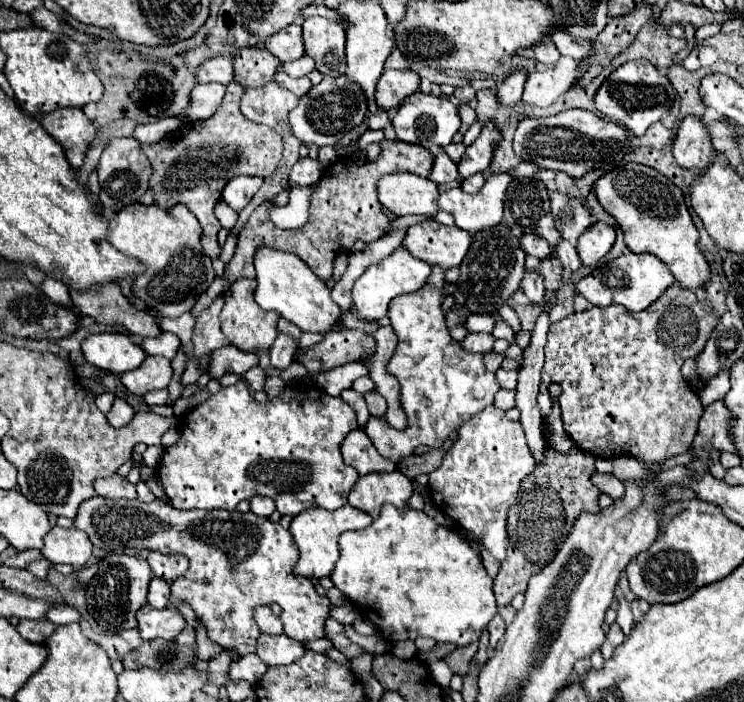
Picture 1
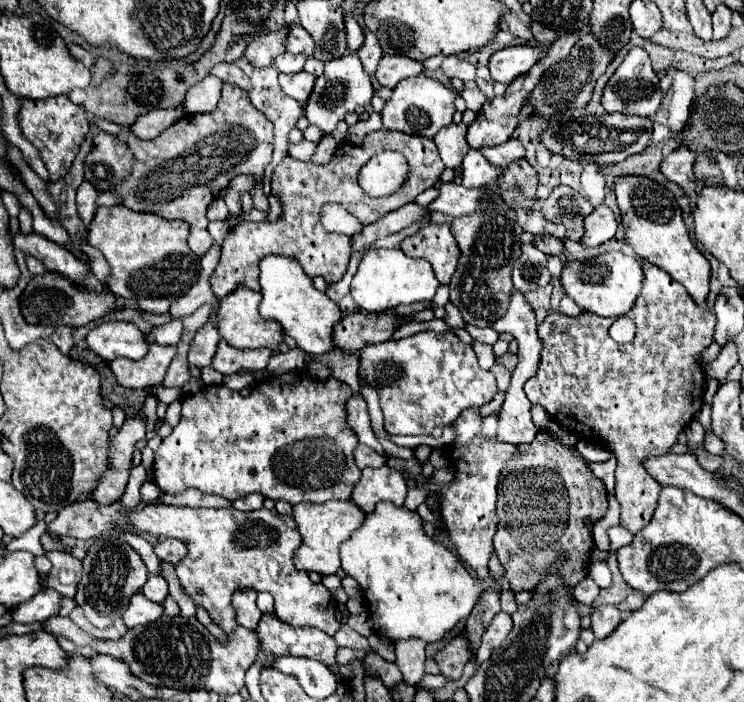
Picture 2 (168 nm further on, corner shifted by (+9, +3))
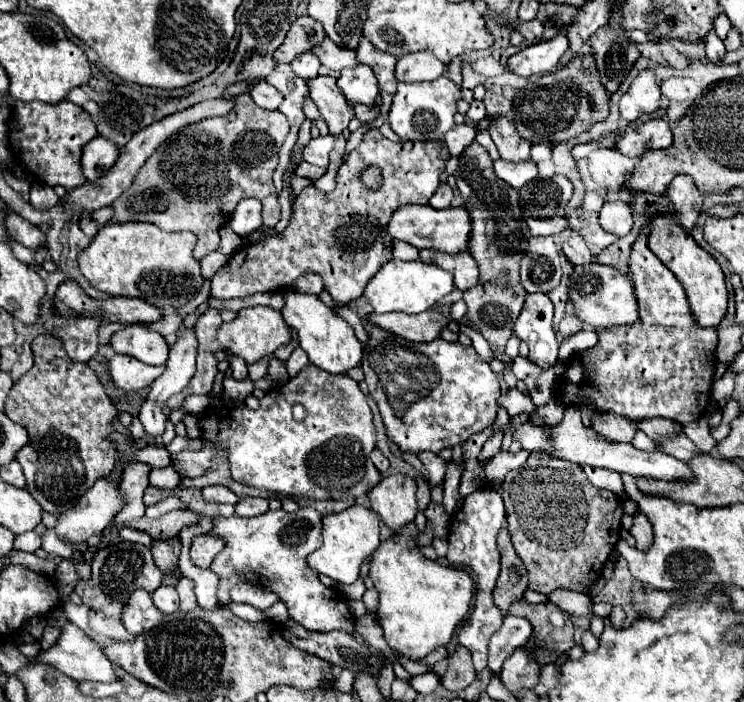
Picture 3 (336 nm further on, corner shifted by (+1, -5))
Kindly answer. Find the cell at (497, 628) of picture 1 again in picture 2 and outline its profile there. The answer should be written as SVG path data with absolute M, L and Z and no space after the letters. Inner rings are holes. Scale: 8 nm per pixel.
M498 612L482 636L482 646L476 654L476 660L478 662L488 660L492 650L496 650L502 644L502 640L508 636L508 632L510 632L510 616L506 612Z

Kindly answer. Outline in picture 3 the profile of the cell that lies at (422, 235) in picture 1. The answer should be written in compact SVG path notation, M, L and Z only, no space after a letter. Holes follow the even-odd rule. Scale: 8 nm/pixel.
M422 250L420 260L426 264L436 264L454 274L454 286L462 292L472 288L478 282L478 264L470 252L462 254L446 254L436 250Z

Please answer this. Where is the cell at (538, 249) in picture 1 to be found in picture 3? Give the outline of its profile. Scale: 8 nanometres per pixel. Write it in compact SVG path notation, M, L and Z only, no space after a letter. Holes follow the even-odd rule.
M572 234L570 240L564 242L562 252L568 256L568 260L570 260L572 264L588 264L588 262L594 260L594 254L592 254L590 246L588 246L588 244L584 242L584 238L578 236L578 234Z

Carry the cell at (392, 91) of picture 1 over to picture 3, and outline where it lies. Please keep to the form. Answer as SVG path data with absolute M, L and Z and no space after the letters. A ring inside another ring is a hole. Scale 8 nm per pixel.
M414 52L402 56L396 64L396 80L398 82L422 82L436 80L444 74L444 64L432 52Z

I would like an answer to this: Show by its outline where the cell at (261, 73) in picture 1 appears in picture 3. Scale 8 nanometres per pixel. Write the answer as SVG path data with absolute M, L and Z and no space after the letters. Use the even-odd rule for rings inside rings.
M308 14L294 20L284 44L274 52L276 62L292 62L300 52L316 48L326 38L326 32L318 20L312 20Z

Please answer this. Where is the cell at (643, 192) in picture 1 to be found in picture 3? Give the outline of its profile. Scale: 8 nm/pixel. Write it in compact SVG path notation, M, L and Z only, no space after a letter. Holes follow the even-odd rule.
M650 214L648 220L650 220L648 246L664 262L664 266L674 272L674 276L682 284L696 324L704 328L718 326L728 310L728 288L724 282L722 268L706 250L702 250L694 242L690 232L680 228L680 220L676 220L672 214Z

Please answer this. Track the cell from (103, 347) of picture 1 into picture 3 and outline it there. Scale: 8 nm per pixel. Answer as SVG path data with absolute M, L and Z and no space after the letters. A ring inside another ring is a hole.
M140 324L118 330L112 336L112 346L116 352L134 356L152 366L162 366L168 360L168 342L164 336Z

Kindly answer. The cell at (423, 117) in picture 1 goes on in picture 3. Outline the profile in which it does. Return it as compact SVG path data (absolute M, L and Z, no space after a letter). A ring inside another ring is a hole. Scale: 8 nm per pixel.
M444 76L432 82L398 82L392 96L388 122L402 140L442 140L444 134L454 126L456 102L460 98L460 88L456 88L456 84Z

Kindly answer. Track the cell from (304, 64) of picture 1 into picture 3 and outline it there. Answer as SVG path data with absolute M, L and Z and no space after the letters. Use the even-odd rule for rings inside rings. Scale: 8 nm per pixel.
M302 52L292 60L292 70L296 72L296 76L300 76L304 80L316 78L318 68L320 68L320 60L312 52Z

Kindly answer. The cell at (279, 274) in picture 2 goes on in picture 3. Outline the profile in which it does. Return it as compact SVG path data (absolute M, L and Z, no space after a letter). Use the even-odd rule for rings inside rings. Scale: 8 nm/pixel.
M288 292L284 294L284 300L286 300L286 306L282 310L284 322L296 330L298 342L314 366L330 374L346 374L350 368L360 366L360 360L364 354L362 342L356 338L354 330L344 318L340 318L330 306L322 304L318 296Z

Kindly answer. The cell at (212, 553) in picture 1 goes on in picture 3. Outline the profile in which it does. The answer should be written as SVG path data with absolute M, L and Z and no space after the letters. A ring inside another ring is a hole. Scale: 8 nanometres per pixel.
M298 508L292 514L284 510L270 510L252 518L214 518L212 534L218 534L226 540L224 550L216 554L214 566L210 568L220 576L220 604L224 606L230 602L230 588L234 584L252 582L272 588L288 604L290 618L304 628L316 632L344 630L352 634L354 618L350 616L346 598L342 604L342 592L326 588L306 562L308 554L322 546L322 518L324 516L316 508Z

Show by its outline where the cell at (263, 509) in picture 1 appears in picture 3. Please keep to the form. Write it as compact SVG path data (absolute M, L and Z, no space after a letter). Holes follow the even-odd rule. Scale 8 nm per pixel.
M242 498L236 504L236 516L260 516L268 512L268 500L266 498Z

